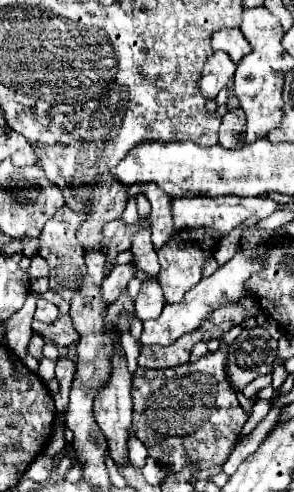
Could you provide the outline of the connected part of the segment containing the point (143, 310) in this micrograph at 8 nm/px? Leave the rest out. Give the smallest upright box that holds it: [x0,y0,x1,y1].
[135,282,166,322]

